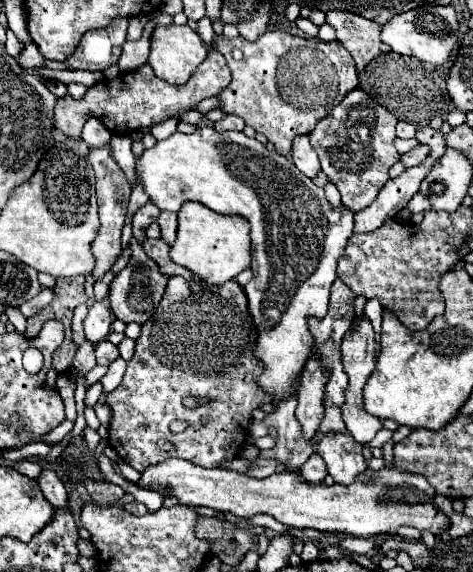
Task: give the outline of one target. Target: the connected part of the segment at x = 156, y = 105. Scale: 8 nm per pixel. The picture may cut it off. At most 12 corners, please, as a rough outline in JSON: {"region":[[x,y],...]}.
{"region":[[214,48],[184,86],[144,64],[56,104],[66,136],[94,116],[112,134],[182,118],[230,82]]}

